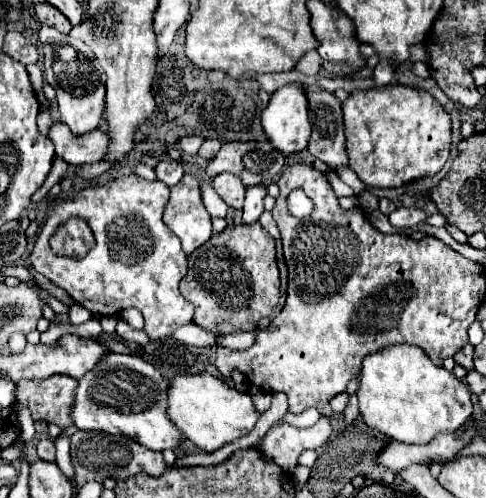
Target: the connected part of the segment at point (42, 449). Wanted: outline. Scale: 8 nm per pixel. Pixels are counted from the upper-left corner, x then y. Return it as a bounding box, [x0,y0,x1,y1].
[37,439,55,461]

